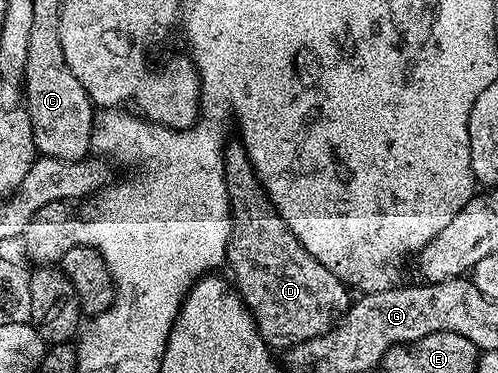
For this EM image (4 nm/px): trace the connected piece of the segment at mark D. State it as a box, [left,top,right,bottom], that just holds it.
[222,139,350,351]

